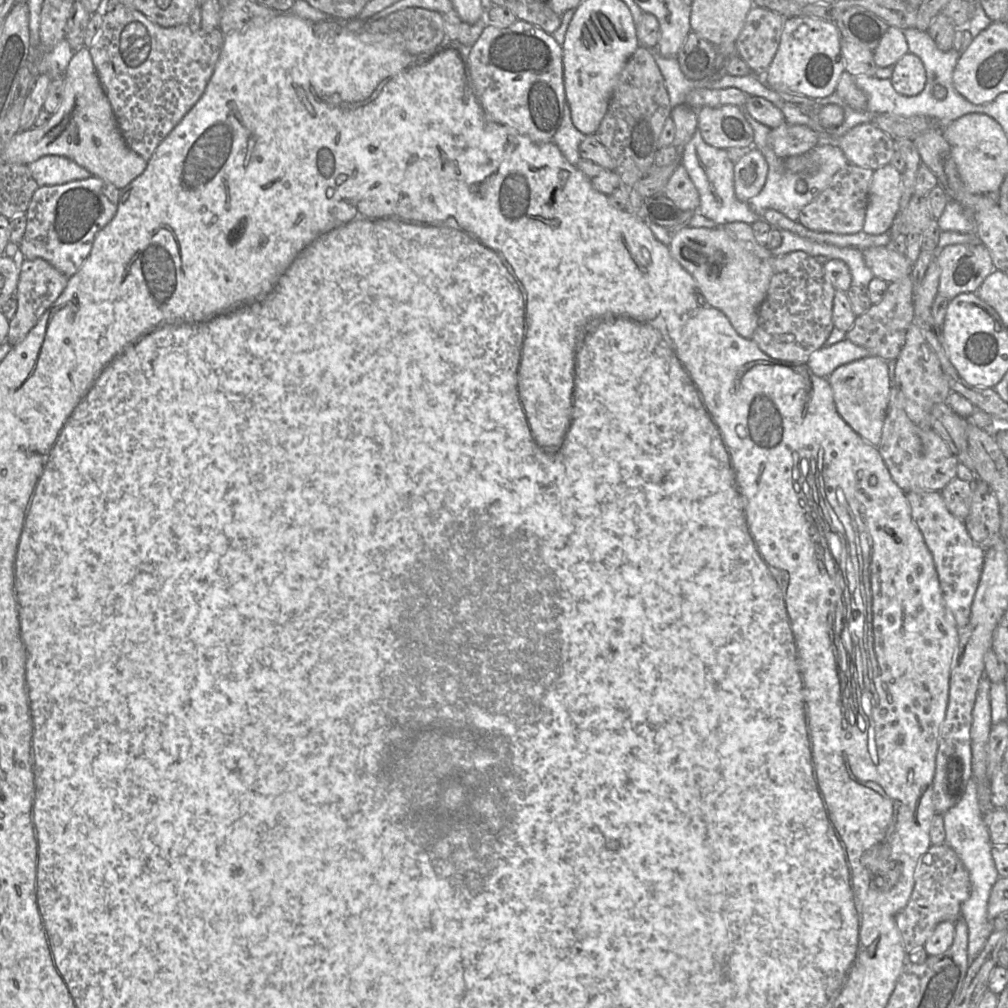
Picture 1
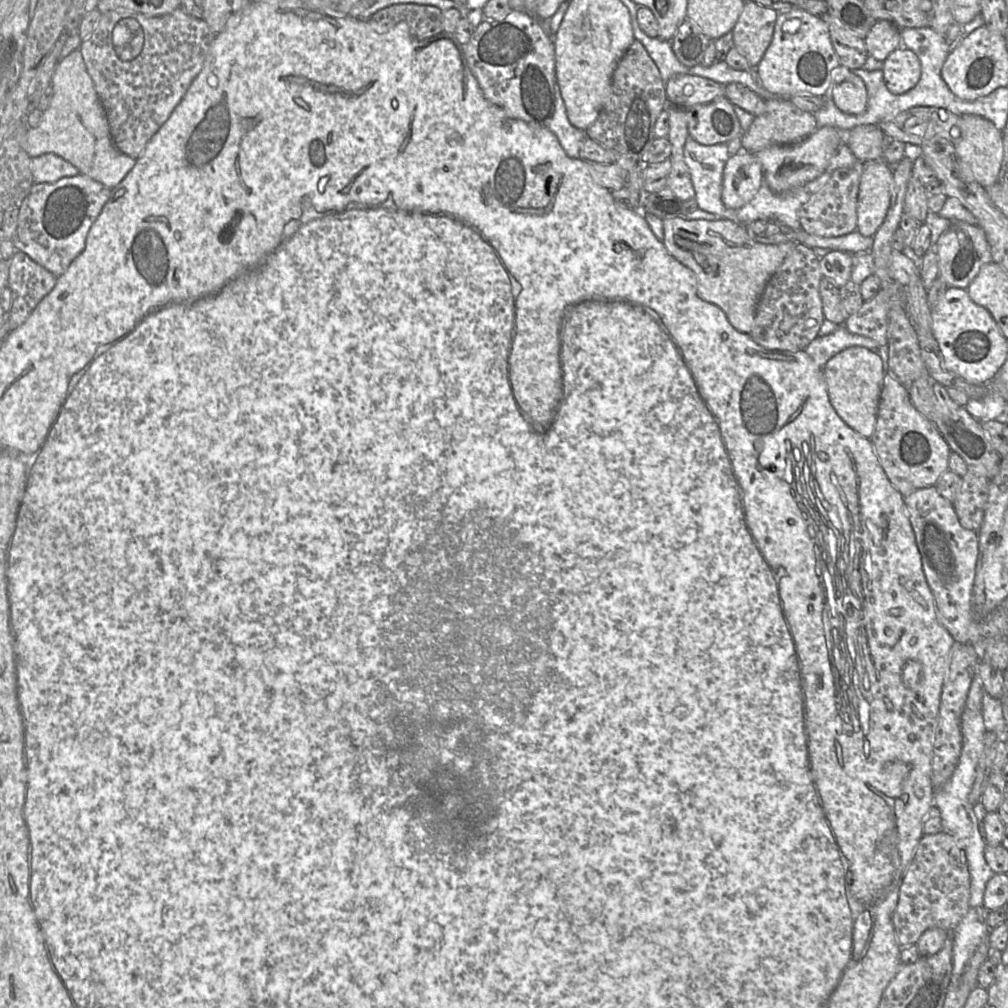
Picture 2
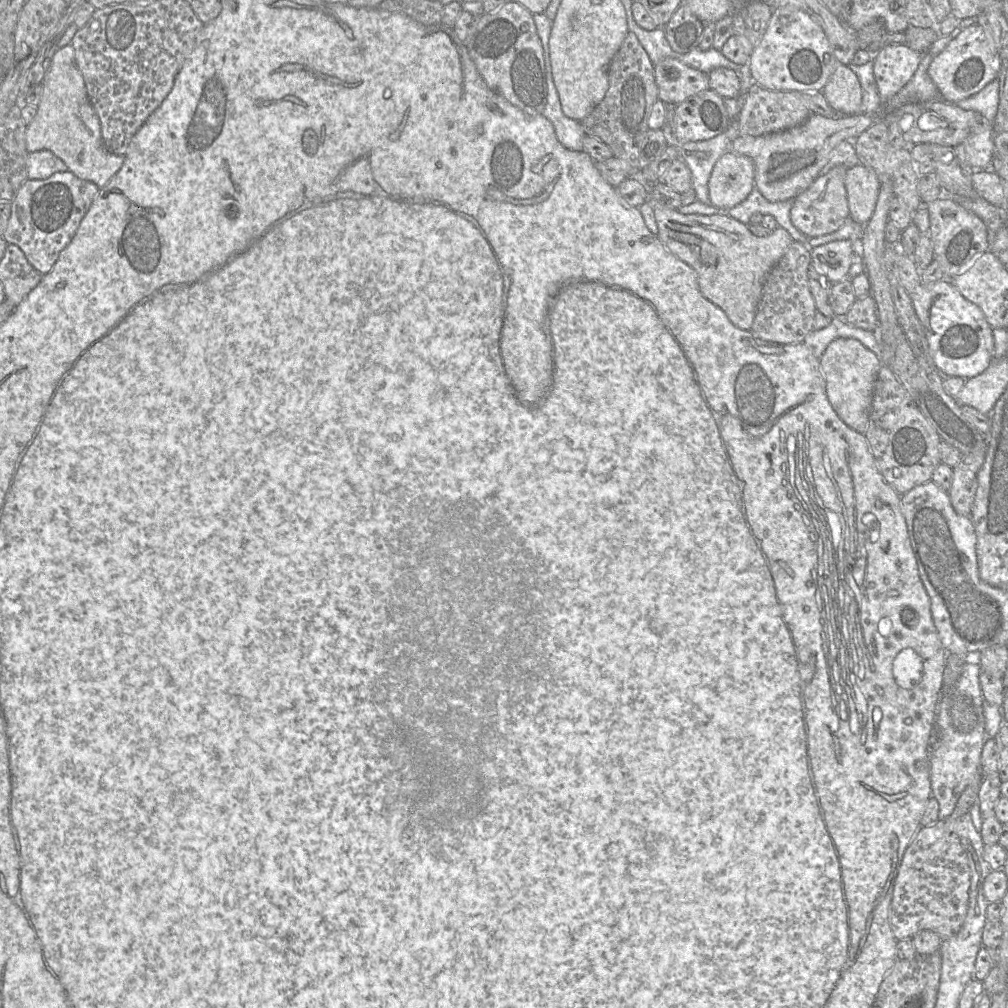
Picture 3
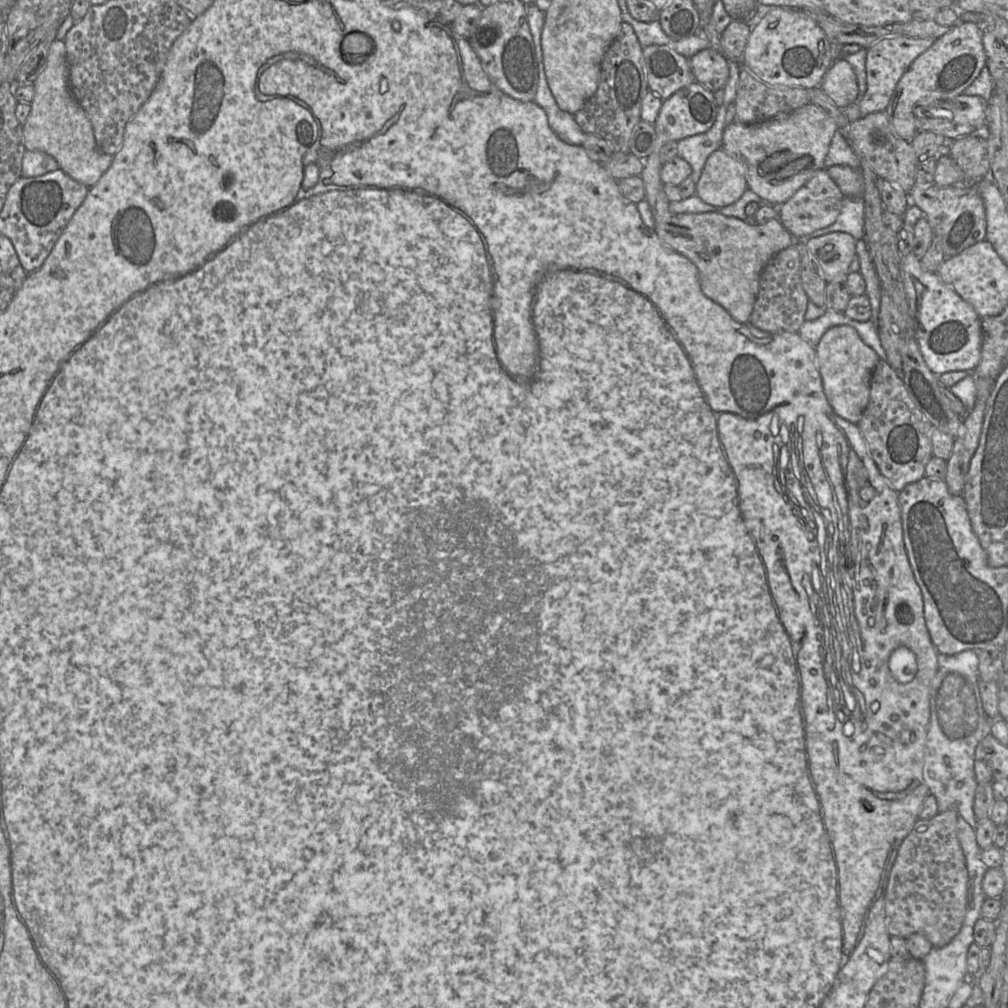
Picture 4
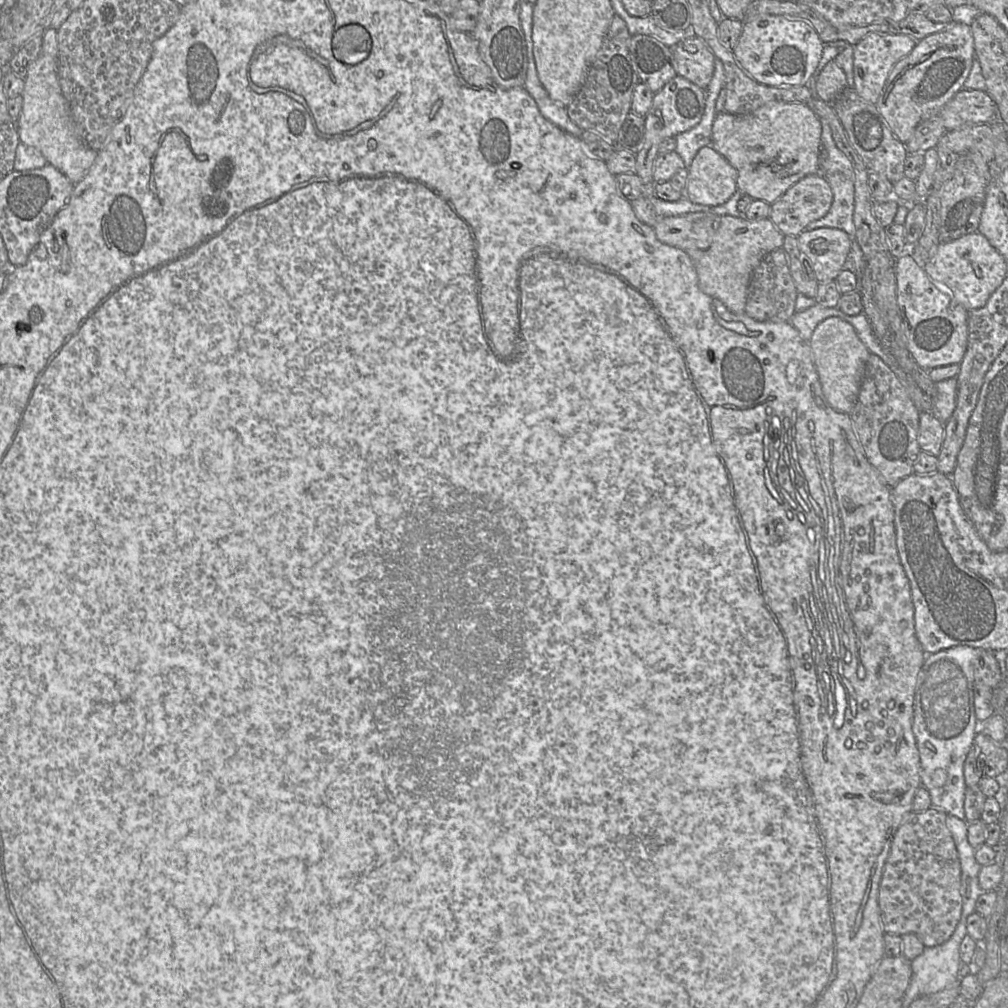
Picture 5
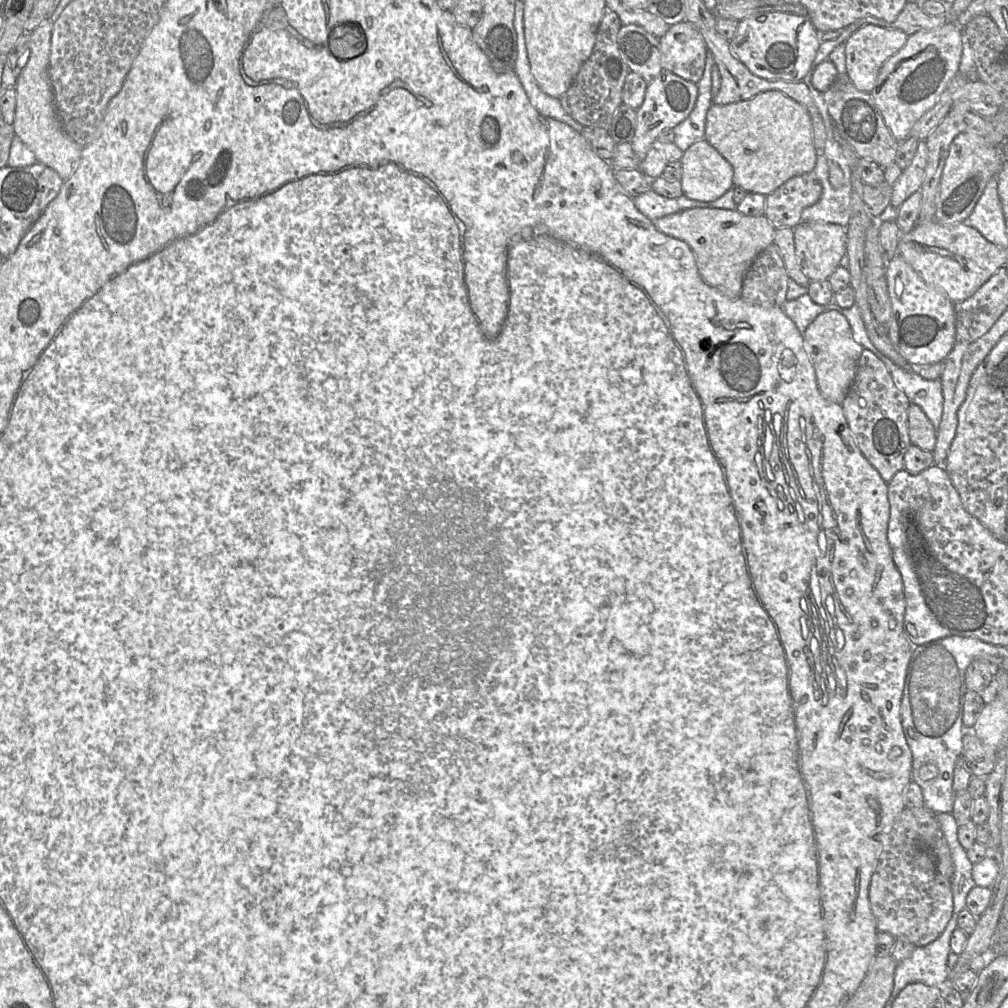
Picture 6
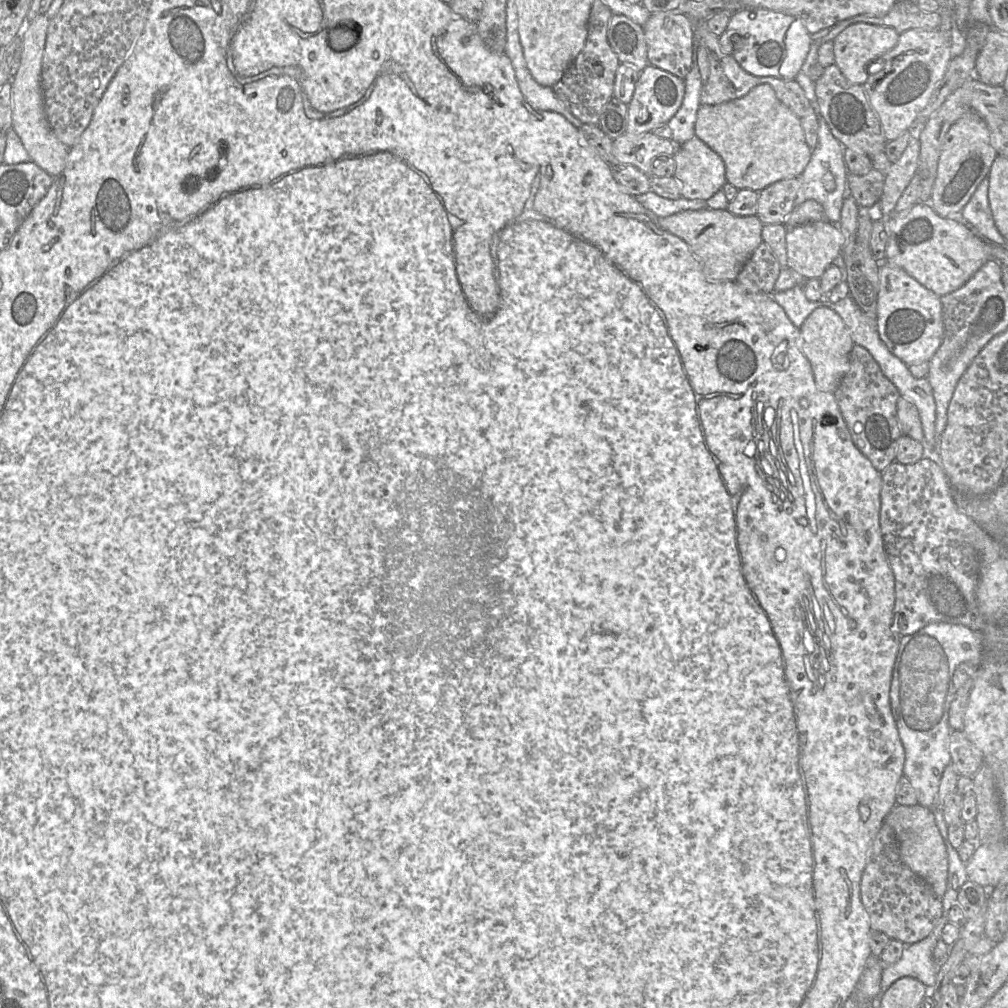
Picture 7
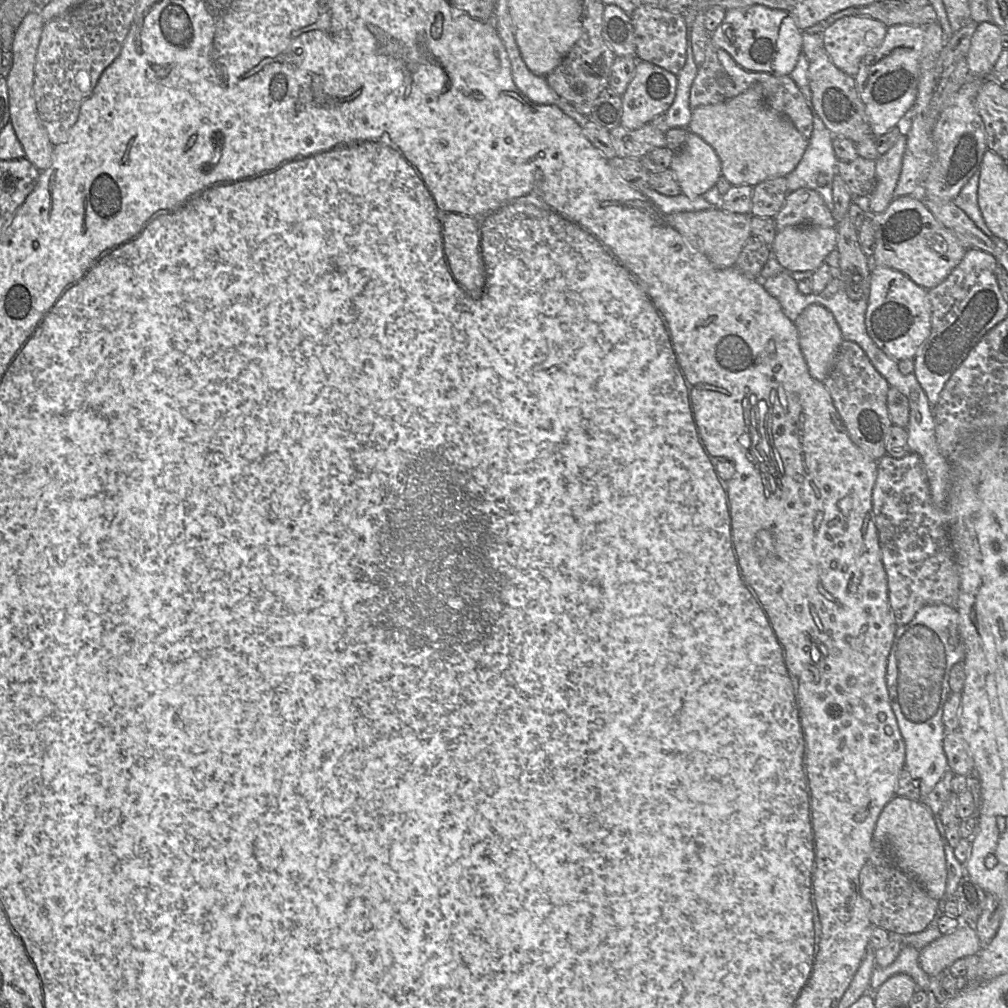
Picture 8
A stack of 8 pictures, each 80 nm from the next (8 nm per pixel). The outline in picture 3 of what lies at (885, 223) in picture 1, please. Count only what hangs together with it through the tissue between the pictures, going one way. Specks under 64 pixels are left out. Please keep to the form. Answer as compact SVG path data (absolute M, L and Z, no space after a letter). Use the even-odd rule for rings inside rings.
M859 164L847 169L844 183L850 217L865 226L876 208L881 187L880 177L871 168Z

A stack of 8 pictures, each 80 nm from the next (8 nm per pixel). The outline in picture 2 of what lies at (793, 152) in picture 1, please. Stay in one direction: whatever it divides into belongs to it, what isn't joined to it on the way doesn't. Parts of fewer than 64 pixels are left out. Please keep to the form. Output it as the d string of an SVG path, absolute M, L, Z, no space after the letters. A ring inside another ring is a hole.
M788 98L767 99L765 104L765 113L755 116L741 137L745 151L798 143L818 128L813 114L799 109Z

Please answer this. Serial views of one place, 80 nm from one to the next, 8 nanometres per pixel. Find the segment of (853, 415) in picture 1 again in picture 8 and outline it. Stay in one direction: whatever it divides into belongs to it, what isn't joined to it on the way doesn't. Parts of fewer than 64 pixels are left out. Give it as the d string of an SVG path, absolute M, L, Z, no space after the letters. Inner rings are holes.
M807 306L795 321L799 345L811 376L824 383L844 340L839 325L826 307Z

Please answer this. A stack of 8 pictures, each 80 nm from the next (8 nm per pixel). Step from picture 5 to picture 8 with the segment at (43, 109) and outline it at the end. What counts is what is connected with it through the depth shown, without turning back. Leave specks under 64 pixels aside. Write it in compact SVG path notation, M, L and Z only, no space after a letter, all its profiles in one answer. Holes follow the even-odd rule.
M30 11L22 19L14 33L12 42L13 65L6 79L10 123L24 149L25 159L30 161L34 167L43 171L49 167L53 159L54 149L57 146L50 142L39 120L33 95L34 64L45 23L38 11Z

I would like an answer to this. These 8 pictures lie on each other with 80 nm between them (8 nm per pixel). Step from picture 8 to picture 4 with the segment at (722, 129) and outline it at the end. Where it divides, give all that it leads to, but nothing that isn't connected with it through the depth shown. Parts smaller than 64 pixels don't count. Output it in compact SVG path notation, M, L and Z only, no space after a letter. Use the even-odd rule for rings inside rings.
M809 103L757 124L738 122L728 124L723 132L721 149L745 164L748 189L755 192L765 202L779 206L789 200L817 171L824 169L824 161L831 140L837 131L838 127L834 120L820 107Z

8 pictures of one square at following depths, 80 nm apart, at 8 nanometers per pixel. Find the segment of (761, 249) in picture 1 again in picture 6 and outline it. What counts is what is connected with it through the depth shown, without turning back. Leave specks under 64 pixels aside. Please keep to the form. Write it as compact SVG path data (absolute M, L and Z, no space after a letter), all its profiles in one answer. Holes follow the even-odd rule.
M775 245L760 252L747 270L741 297L762 307L781 307L787 300L789 276Z

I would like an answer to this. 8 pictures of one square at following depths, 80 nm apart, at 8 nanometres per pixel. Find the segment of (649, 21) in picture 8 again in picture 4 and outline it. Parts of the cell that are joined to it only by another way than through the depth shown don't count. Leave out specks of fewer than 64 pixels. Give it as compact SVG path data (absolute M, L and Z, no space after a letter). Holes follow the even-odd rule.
M711 47L688 59L695 81L711 92L722 90L729 79L729 66L721 51Z

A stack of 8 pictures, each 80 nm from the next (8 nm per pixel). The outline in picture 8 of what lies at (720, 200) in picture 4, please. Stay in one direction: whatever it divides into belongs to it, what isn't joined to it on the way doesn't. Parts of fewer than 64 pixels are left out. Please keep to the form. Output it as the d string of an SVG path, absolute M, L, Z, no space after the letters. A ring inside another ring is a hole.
M688 132L683 147L674 152L670 170L680 186L680 194L687 197L702 197L722 176L717 153L692 132Z

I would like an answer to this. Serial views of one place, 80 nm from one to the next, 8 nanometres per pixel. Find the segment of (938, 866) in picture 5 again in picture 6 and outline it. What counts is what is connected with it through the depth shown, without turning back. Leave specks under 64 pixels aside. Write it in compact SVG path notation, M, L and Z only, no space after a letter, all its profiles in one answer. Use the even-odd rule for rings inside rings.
M905 808L884 833L878 861L871 877L869 902L877 931L895 938L906 938L916 947L935 941L945 930L954 914L951 879L937 873L933 848L940 838L945 838L937 813L926 808Z

